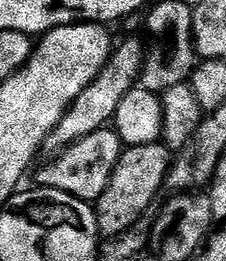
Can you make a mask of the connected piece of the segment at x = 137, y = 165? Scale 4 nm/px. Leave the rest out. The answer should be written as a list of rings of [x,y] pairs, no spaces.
[[[163,142],[125,147],[121,151],[118,166],[110,178],[110,186],[106,186],[106,190],[94,204],[96,230],[101,237],[119,237],[141,223],[139,220],[148,207],[157,203],[156,195],[165,187],[165,179],[173,159],[173,153]]]

